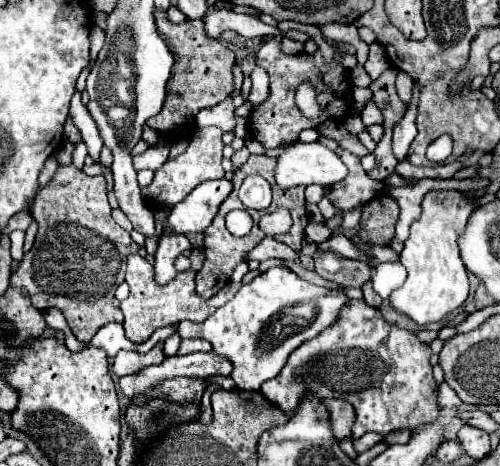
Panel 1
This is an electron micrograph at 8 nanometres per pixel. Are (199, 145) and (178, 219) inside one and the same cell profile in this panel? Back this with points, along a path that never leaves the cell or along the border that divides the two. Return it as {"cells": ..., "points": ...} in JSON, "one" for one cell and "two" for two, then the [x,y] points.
{"cells":"two","points":[[171,208],[174,208],[174,205],[177,205],[180,201],[185,200],[200,183],[224,178]]}

